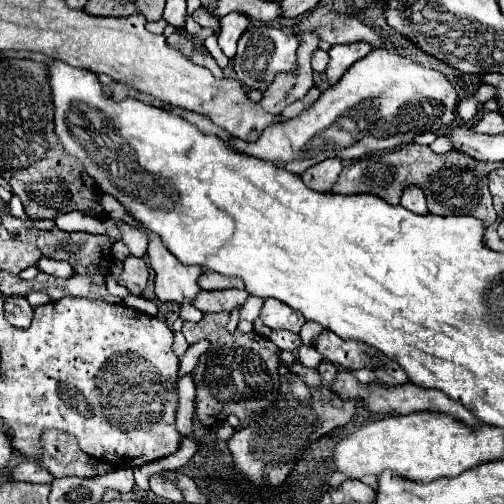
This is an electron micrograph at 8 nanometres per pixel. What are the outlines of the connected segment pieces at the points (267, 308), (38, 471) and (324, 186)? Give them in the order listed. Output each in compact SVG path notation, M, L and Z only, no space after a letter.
M275 298L265 300L259 318L271 330L289 330L293 334L299 334L301 326L305 324L305 318L299 312L291 310L287 304L283 304Z
M25 460L13 468L13 480L33 482L33 484L51 484L53 476L35 460Z
M327 158L315 166L311 166L309 170L305 170L301 174L303 182L317 192L331 192L333 184L337 182L339 174L343 170L343 164L339 158Z

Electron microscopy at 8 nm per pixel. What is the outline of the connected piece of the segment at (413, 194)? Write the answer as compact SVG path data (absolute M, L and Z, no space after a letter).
M407 188L401 196L401 206L415 212L415 214L429 214L427 204L425 204L425 196L419 188Z

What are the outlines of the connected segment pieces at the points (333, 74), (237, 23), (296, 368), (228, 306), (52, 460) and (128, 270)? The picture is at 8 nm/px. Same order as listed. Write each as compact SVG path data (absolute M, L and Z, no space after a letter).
M339 44L339 46L333 46L329 50L329 64L327 64L327 70L325 70L325 76L327 76L327 84L329 86L335 86L341 76L349 70L349 66L353 66L357 60L361 60L365 54L369 54L371 46L369 44Z
M237 12L227 14L221 18L221 32L219 32L219 48L225 52L227 58L235 56L235 48L237 48L237 40L241 38L241 34L247 30L249 20L247 16L239 16Z
M299 360L291 362L289 368L291 368L291 370L293 370L293 372L295 372L307 386L317 388L317 386L321 384L321 374L317 372L317 368L307 368L307 366L303 366Z
M201 290L199 296L195 296L193 306L199 308L201 312L233 312L233 310L241 308L247 298L249 298L247 290Z
M49 430L42 434L41 445L43 456L39 462L55 476L95 476L91 472L91 462L93 458L83 456L79 452L79 446L75 444L75 436L67 432Z
M127 256L123 262L123 274L119 276L119 284L127 286L133 294L139 294L149 278L149 270L145 260L135 258L135 256Z

